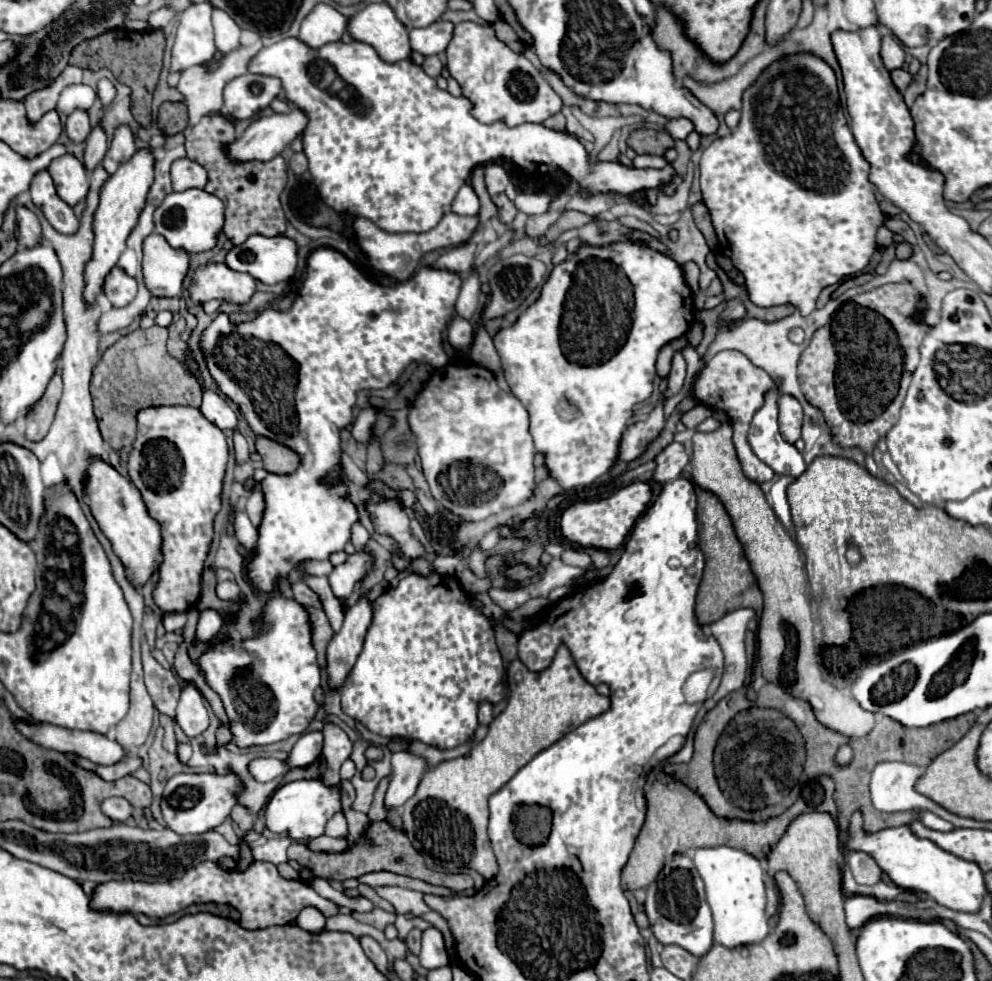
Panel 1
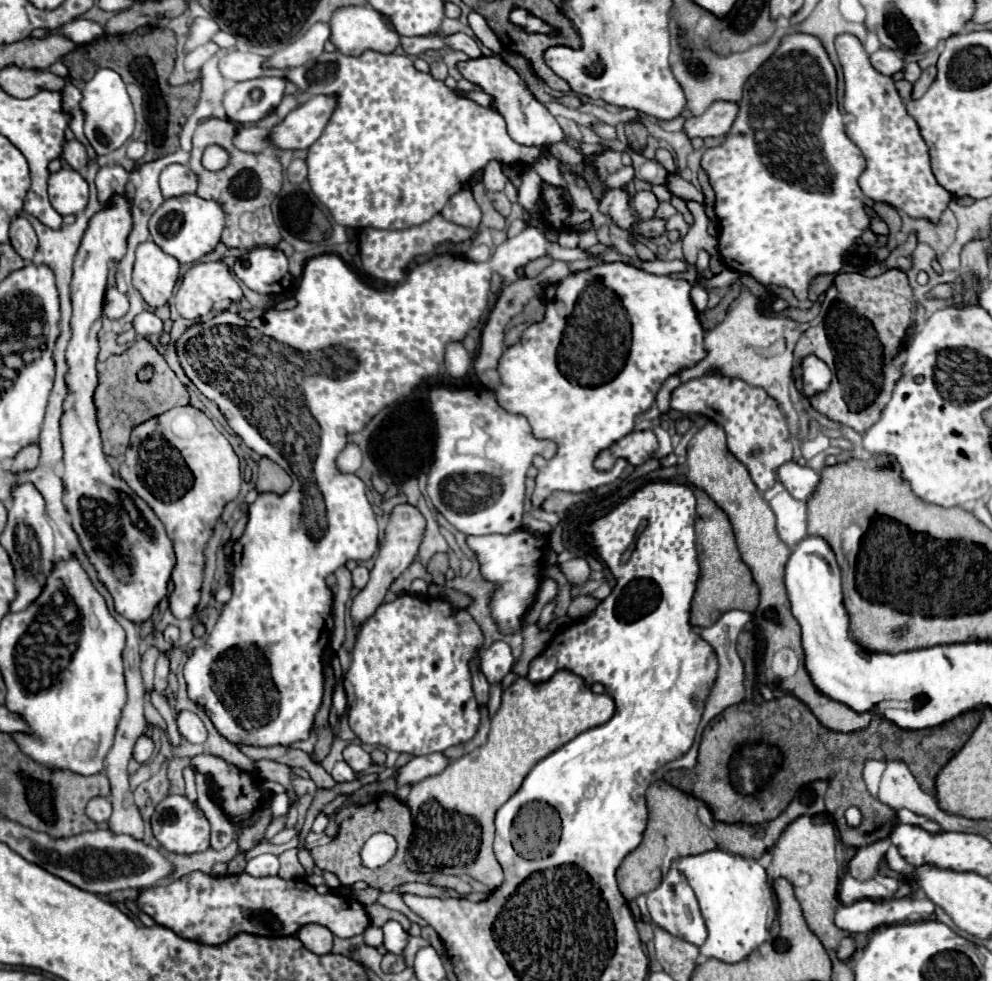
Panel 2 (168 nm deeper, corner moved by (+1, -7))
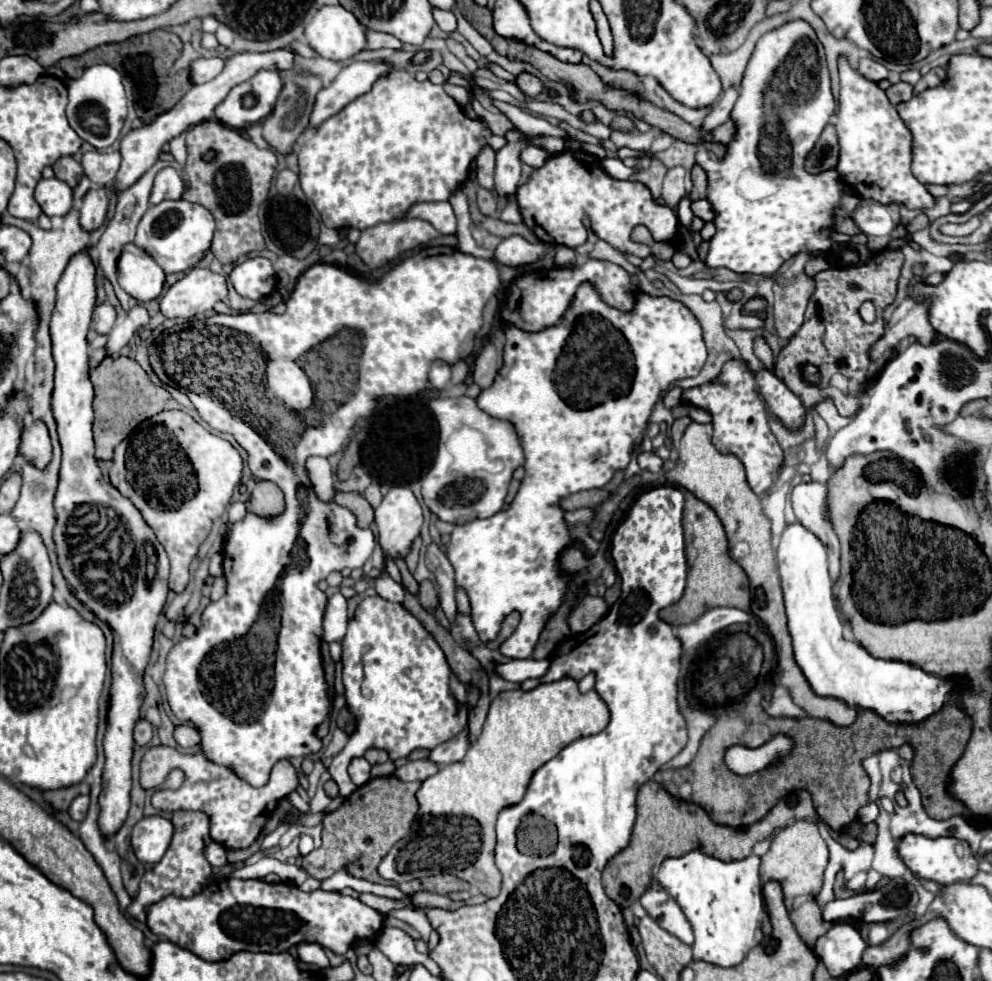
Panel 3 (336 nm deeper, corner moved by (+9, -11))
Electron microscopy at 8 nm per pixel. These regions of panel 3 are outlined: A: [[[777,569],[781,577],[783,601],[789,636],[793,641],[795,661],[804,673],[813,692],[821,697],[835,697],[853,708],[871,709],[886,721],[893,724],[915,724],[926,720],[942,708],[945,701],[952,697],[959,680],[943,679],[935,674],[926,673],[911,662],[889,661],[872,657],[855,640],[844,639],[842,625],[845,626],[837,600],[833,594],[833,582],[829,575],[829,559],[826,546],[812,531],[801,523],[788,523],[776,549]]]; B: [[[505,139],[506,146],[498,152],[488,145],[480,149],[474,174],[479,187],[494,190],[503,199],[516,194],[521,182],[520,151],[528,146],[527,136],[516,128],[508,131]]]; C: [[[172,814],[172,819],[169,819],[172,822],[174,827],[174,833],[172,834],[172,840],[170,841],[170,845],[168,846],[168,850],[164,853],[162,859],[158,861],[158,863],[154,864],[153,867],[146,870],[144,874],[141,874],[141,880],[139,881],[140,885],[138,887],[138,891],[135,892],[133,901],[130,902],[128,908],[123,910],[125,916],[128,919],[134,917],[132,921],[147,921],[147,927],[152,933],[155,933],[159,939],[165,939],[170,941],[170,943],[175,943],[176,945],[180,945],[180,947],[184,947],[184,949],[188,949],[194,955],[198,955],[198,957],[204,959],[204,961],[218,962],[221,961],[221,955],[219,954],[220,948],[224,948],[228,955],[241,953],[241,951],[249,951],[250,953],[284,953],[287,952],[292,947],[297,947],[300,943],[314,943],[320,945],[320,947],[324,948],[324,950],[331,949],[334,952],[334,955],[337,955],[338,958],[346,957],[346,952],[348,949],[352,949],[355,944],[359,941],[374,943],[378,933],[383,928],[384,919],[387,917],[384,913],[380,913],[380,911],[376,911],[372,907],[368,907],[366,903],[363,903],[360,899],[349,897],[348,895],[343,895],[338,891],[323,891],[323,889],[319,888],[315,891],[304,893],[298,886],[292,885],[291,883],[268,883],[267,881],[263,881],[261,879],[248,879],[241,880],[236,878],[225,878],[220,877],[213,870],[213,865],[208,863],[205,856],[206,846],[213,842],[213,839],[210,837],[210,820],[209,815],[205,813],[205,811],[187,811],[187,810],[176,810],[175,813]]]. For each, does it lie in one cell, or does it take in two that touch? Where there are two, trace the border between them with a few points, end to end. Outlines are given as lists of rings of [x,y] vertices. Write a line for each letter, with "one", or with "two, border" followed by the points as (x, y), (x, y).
A: one
B: two, border (496, 152), (494, 157), (493, 189)
C: two, border (219, 878), (192, 896), (168, 894), (160, 898), (146, 912), (147, 920)

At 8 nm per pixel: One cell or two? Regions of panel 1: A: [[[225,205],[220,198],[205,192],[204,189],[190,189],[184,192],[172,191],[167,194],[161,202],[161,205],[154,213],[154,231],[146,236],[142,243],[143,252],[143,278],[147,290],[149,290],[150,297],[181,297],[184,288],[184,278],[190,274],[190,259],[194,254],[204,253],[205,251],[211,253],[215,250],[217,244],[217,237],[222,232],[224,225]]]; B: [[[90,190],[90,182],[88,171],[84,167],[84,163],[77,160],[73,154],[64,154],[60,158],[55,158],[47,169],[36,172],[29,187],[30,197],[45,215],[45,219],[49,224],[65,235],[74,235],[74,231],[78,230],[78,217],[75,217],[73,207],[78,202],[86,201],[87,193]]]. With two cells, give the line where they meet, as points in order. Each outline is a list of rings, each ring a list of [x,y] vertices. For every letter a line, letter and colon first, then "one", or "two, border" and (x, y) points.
A: two, border (153, 231), (156, 231), (172, 247), (180, 247), (191, 256)
B: two, border (47, 169), (46, 171), (52, 179), (56, 193), (72, 207)

